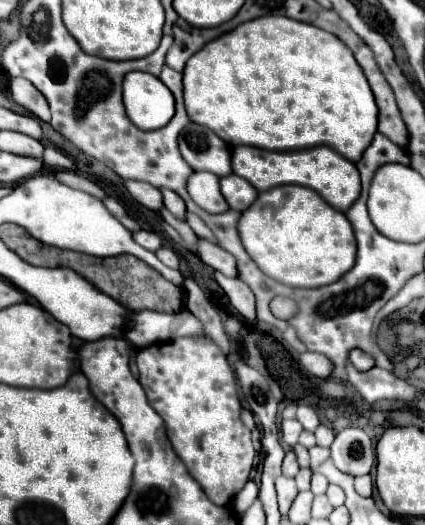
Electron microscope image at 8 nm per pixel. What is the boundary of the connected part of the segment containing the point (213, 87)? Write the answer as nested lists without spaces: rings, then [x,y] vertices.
[[[262,16],[258,20],[240,24],[232,32],[222,34],[220,38],[208,42],[200,52],[196,52],[186,62],[186,68],[184,68],[184,104],[186,104],[188,118],[192,122],[214,130],[230,146],[250,145],[256,146],[256,148],[270,148],[270,150],[304,150],[304,148],[314,148],[314,146],[326,144],[350,162],[358,162],[362,158],[364,150],[372,142],[372,136],[376,134],[376,122],[378,122],[378,108],[376,108],[372,90],[368,86],[368,80],[366,80],[360,64],[354,60],[348,46],[342,44],[334,34],[330,34],[322,28],[316,28],[312,24],[298,22],[298,20],[292,20],[286,16]]]

